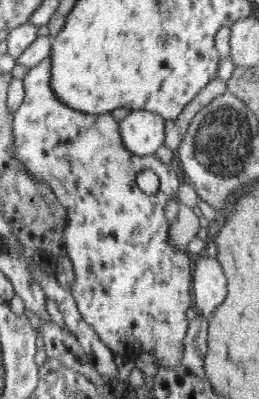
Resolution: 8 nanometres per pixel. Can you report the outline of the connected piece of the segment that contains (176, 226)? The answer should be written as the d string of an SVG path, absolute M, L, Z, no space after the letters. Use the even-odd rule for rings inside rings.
M179 204L176 219L172 221L169 227L168 242L182 252L188 253L188 243L196 237L200 230L200 221L198 215L192 210L193 207Z

